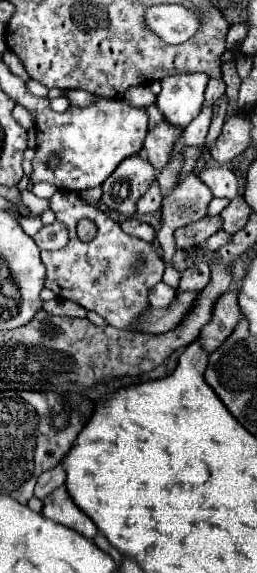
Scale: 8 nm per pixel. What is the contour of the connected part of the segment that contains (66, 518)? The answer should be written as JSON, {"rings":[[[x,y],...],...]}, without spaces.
{"rings":[[[65,485],[57,487],[45,501],[43,501],[43,515],[55,523],[67,525],[69,529],[75,529],[77,533],[81,533],[87,539],[93,539],[97,533],[95,523],[73,503],[73,499],[69,497]]]}

